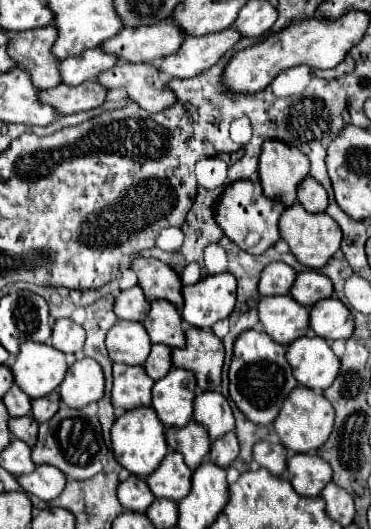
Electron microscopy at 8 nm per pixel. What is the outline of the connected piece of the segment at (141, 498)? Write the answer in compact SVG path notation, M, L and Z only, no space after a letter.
M132 474L126 482L118 486L118 500L126 510L146 512L148 506L154 502L154 494L150 492L146 478Z

